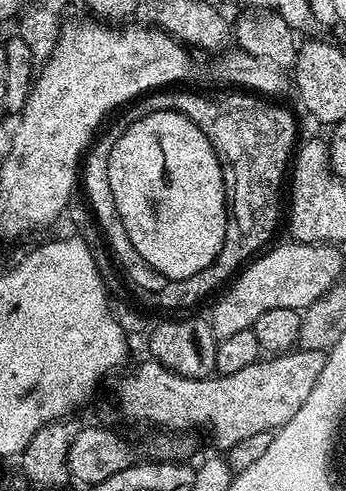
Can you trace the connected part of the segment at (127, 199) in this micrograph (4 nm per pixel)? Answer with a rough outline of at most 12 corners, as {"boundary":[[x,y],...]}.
{"boundary":[[150,111],[112,146],[130,245],[165,280],[202,273],[228,228],[212,143]]}

